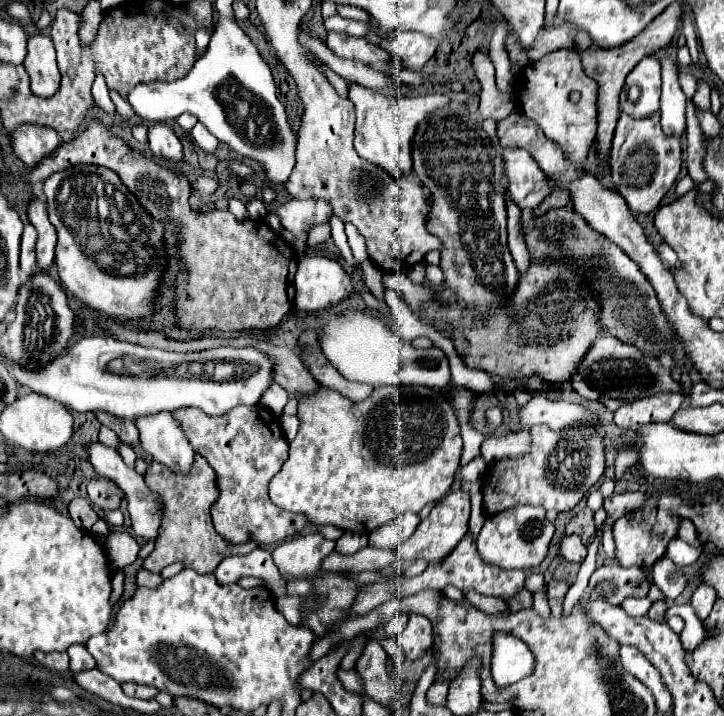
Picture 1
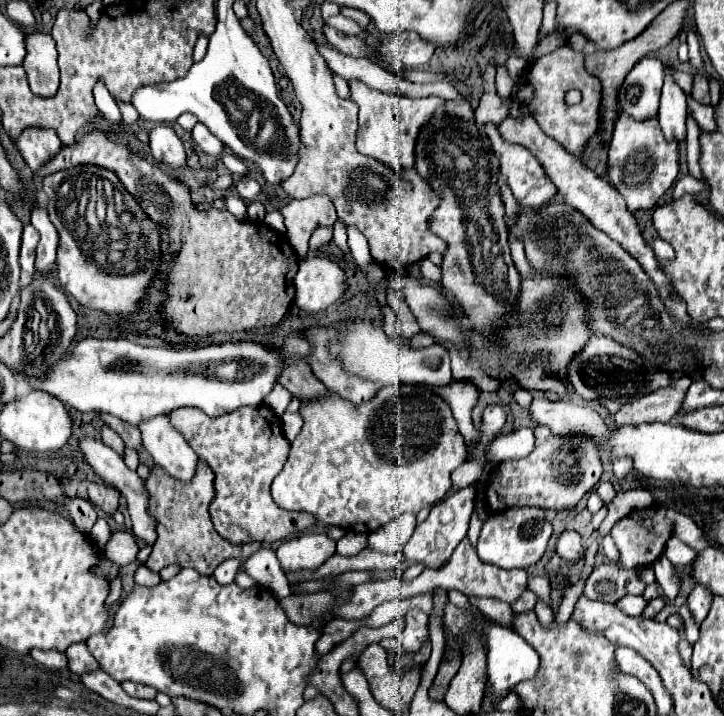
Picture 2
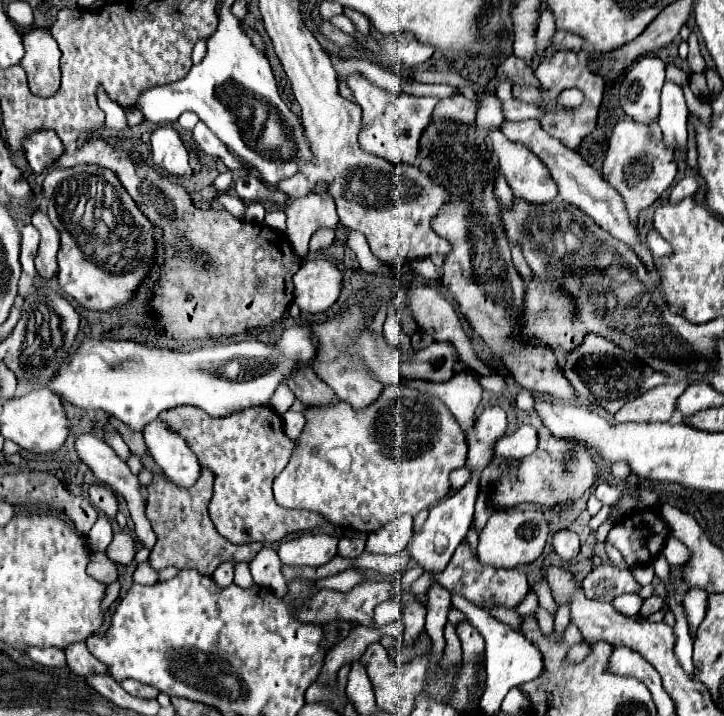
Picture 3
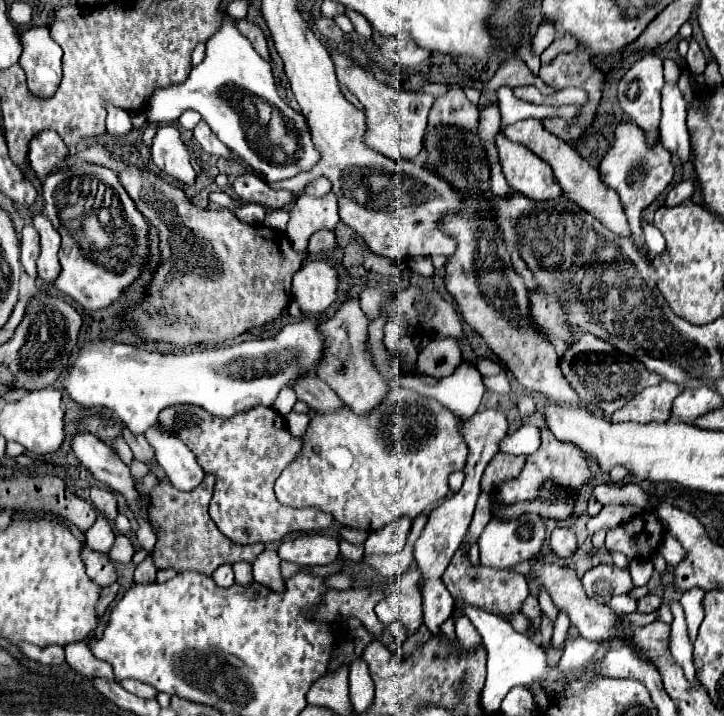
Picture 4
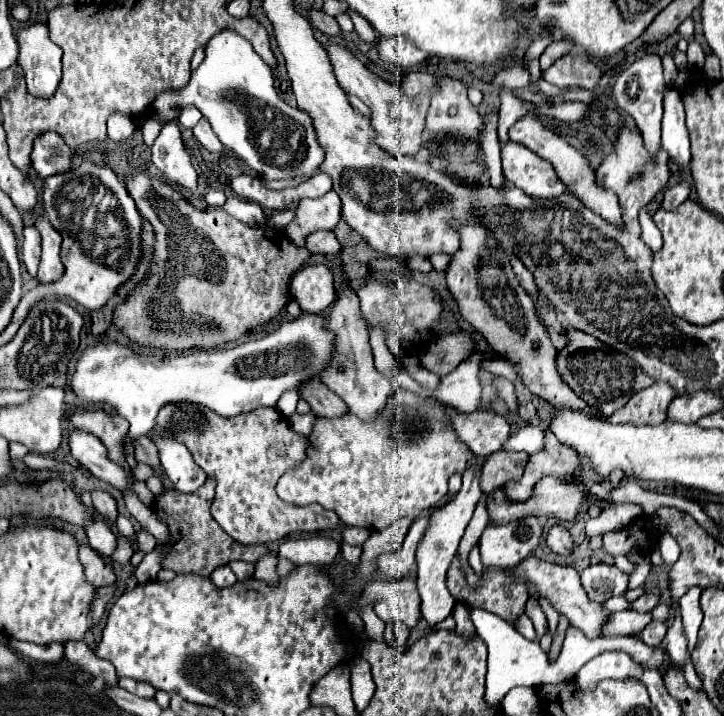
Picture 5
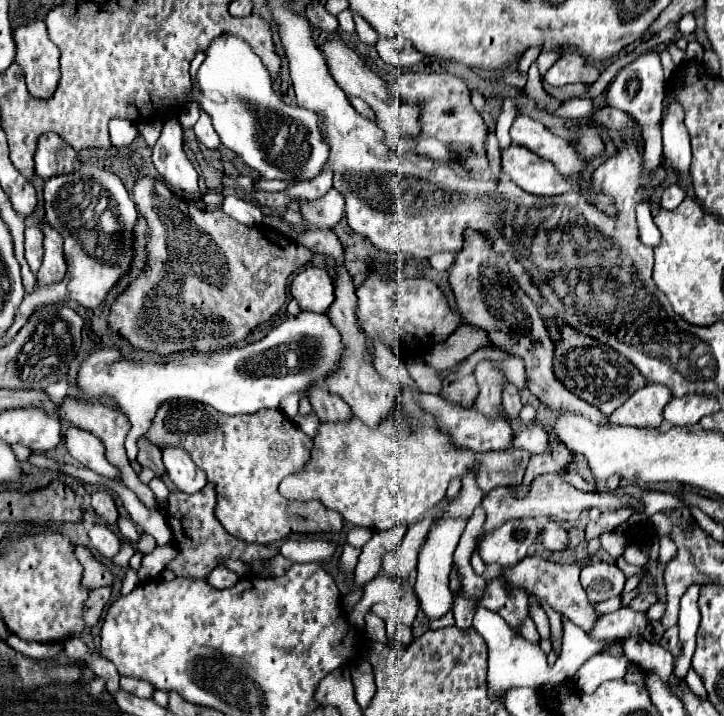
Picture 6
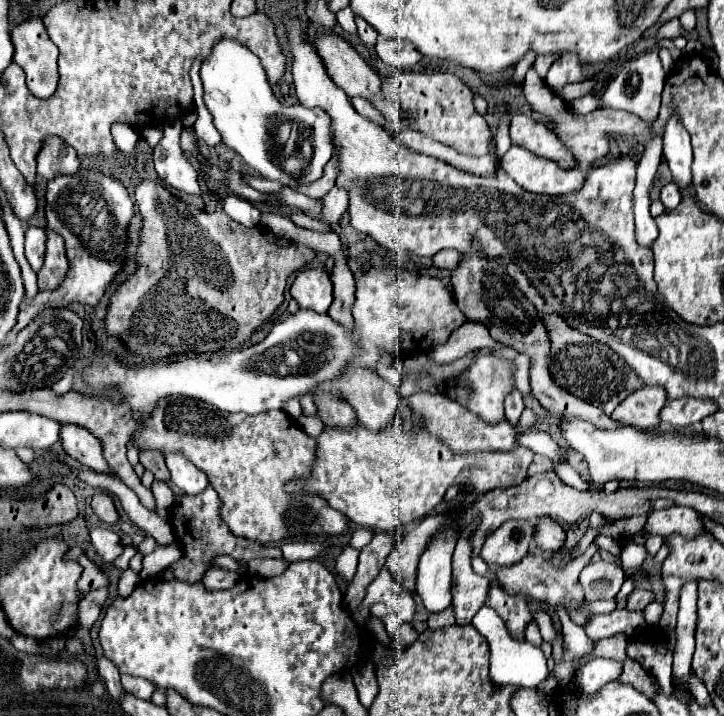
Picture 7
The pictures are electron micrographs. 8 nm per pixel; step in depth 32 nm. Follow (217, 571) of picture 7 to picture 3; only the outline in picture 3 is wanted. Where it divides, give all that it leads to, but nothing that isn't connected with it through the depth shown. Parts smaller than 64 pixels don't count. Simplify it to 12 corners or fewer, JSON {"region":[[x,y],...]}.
{"region":[[224,562],[212,578],[218,586],[230,586],[236,562]]}

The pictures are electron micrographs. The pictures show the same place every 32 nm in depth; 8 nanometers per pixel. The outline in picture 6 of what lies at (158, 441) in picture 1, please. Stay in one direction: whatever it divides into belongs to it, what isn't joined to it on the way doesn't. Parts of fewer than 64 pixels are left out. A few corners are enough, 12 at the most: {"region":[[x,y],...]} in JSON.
{"region":[[162,446],[168,478],[180,492],[194,494],[206,474],[180,446]]}

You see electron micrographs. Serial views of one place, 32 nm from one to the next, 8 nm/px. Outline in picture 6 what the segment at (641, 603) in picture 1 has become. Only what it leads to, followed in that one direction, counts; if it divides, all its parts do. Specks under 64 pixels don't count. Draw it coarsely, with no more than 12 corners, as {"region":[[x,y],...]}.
{"region":[[620,596],[596,604],[602,614],[616,612],[622,608]]}

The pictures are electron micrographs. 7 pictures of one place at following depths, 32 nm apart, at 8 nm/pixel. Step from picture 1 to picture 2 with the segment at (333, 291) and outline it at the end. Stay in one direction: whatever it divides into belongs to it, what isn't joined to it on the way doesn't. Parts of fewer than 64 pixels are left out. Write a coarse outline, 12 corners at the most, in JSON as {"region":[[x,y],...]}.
{"region":[[302,258],[294,304],[320,312],[348,288],[328,258]]}

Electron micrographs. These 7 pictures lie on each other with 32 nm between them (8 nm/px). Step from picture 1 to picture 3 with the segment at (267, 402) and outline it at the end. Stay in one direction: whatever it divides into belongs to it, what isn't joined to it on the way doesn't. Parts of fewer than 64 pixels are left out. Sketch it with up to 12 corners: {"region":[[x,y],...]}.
{"region":[[280,384],[268,402],[276,414],[284,414],[294,402],[294,394]]}

